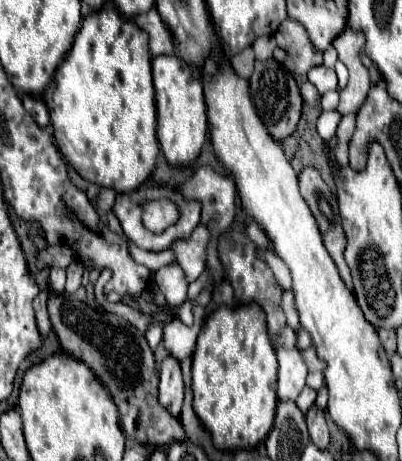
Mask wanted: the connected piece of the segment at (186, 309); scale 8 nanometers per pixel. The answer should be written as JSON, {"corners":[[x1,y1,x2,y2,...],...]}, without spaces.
{"corners":[[186,301,180,309,178,309,178,317,184,321,184,325,192,325,194,323,194,301]]}

